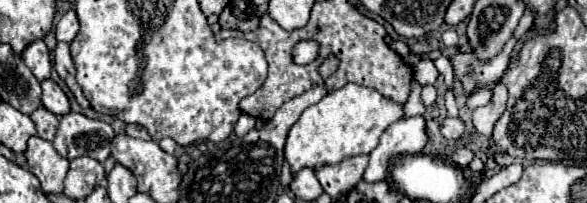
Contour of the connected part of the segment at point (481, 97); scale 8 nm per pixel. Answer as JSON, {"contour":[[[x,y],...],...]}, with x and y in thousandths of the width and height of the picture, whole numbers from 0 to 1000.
{"contour":[[[831,438],[831,448],[814,448],[814,458],[807,458],[804,478],[797,478],[794,517],[797,517],[801,537],[811,537],[811,527],[818,527],[818,517],[828,517],[828,507],[835,498],[835,458],[838,458],[838,438]]]}

